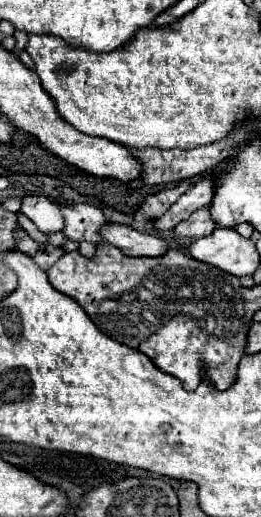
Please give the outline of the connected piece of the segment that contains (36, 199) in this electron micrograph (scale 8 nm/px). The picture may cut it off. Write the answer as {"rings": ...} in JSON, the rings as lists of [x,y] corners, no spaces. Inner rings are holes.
{"rings":[[[25,196],[23,198],[23,206],[21,212],[43,232],[43,234],[51,234],[51,232],[61,232],[63,230],[63,214],[59,204],[51,202],[45,196]]]}

